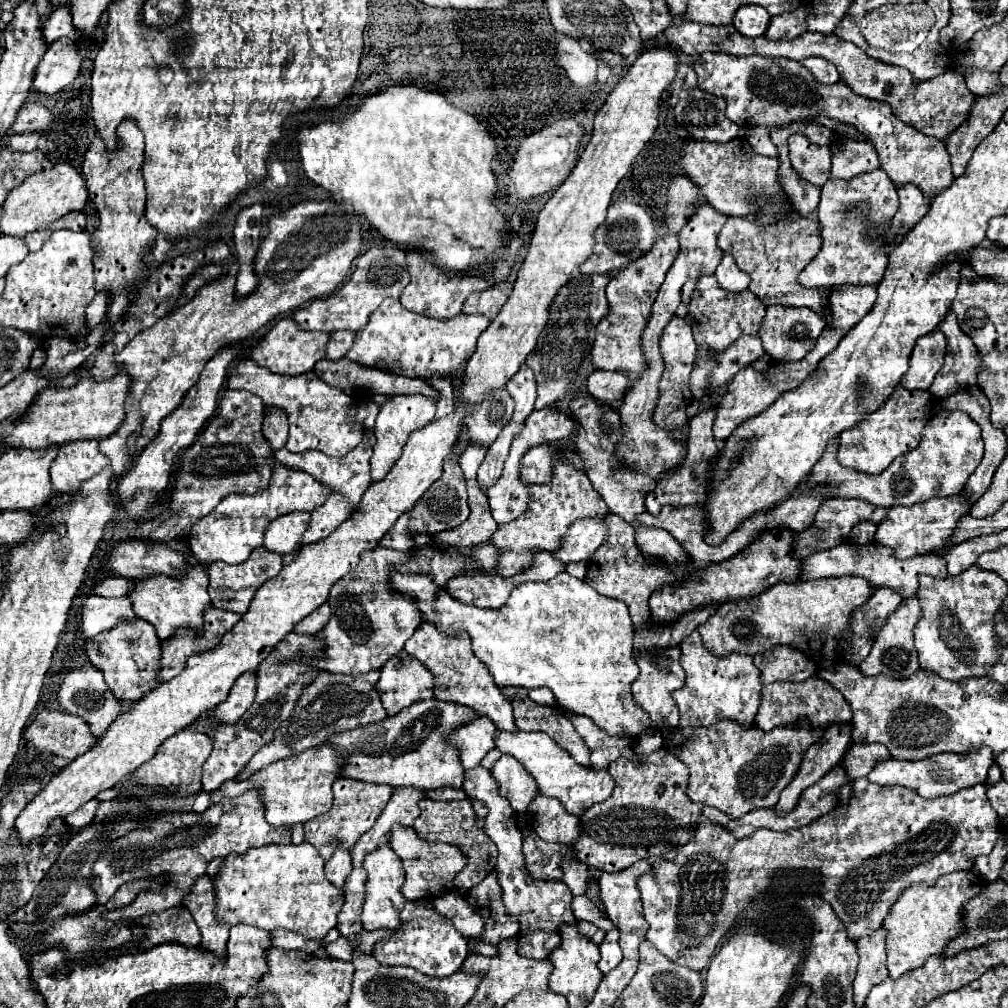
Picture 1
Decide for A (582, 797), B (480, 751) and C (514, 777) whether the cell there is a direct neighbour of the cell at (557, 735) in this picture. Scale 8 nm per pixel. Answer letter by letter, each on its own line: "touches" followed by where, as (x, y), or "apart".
A: touches (555, 743)
B: apart
C: apart

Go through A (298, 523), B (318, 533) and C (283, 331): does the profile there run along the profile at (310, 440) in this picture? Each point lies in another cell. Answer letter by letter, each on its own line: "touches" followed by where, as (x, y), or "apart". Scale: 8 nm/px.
A: apart
B: touches (325, 453)
C: touches (275, 372)

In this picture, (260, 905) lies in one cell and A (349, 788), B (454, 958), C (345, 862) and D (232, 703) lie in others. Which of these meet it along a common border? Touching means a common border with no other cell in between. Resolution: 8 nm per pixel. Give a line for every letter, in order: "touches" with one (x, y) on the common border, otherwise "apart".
A: touches (315, 849)
B: apart
C: touches (330, 881)
D: apart

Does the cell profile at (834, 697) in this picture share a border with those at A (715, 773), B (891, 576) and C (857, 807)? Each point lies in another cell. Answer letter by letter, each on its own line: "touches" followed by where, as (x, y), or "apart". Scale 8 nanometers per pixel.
A: touches (772, 729)
B: apart
C: apart

